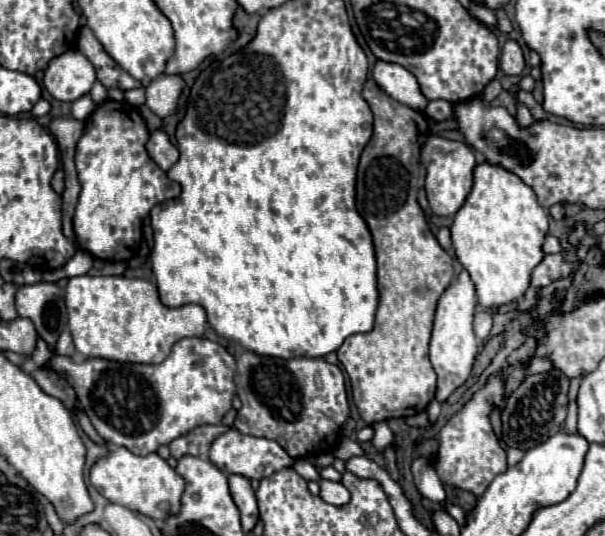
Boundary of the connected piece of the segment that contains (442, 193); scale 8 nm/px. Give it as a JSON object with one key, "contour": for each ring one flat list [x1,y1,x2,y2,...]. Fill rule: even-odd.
{"contour":[[436,134,428,136,426,144,420,150,420,160,426,168,426,198,430,210,438,216,454,216,458,208,464,204,470,188,472,188,472,168,476,166,474,152,464,144,448,138,440,138]]}

